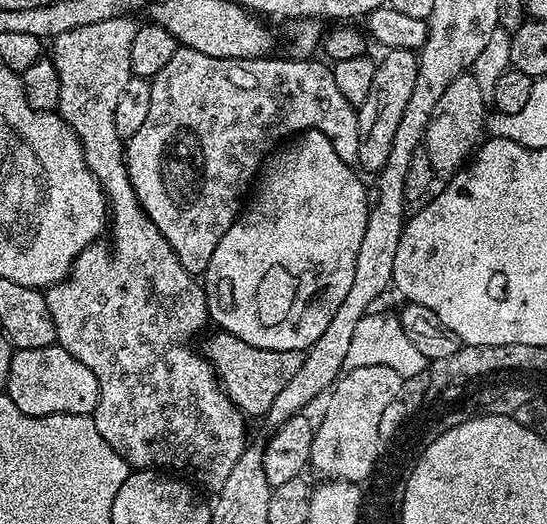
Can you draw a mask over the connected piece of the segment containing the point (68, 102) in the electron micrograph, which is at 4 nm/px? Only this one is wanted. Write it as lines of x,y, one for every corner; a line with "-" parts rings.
126,16
118,19
102,19
102,23
90,23
87,27
74,27
74,31
66,31
62,35
55,37
50,45
50,56
54,67
58,71
58,87
60,88
58,112
63,121
74,131
74,135
80,141
80,146
84,149
85,163
90,167
90,171
96,176
101,187
104,188
104,196
108,199
110,210
112,249
107,249
106,246
100,245
101,243
93,243
87,249
83,249
76,256
76,261
72,265
68,276
56,285
49,285
44,293
44,298
50,307
50,315
54,315
56,344
63,347
66,351
70,351
70,355
74,355
74,359
86,363
86,367
90,367
90,371
94,371
94,375
98,379
100,398
98,399
98,407
95,413
91,414
92,422
98,427
98,435
102,435
102,439
106,439
106,443
110,443
110,447
114,447
114,451
118,451
118,455
122,455
122,459
126,459
133,470
157,469
160,471
176,471
172,469
181,469
185,473
183,476
185,478
193,477
193,479
188,479
195,482
197,486
200,484
204,489
219,491
226,479
229,478
234,466
237,465
238,459
241,459
250,435
248,435
247,427
244,426
244,421
246,422
245,414
241,413
239,407
229,399
228,392
221,385
215,369
197,350
196,353
192,350
192,340
195,339
196,332
204,324
209,324
210,321
208,300
204,294
204,286
198,283
197,278
193,274
186,271
186,267
182,267
174,247
170,247
170,243
162,235
162,231
158,231
155,223
144,214
138,195
130,183
125,142
120,138
117,129
114,127
114,107
118,107
118,95
122,95
122,91
126,91
126,83
133,76
132,68
130,67
130,47
134,44
134,35
138,25
137,22
134,23
132,20
131,16

